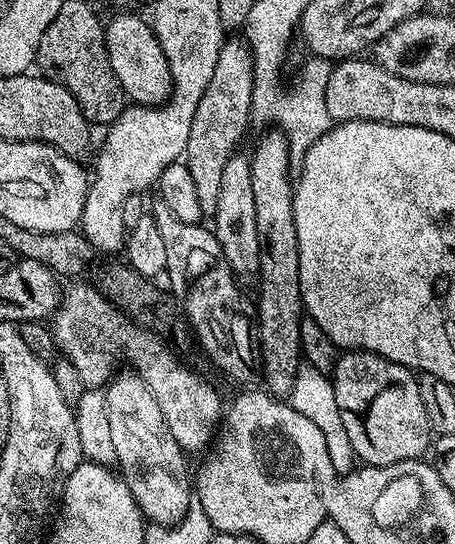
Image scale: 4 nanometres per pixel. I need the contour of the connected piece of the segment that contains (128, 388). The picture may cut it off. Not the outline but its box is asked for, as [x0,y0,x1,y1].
[104,373,191,527]

